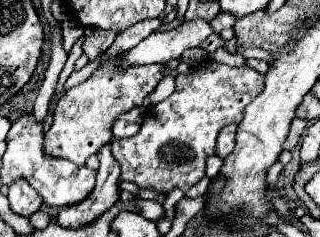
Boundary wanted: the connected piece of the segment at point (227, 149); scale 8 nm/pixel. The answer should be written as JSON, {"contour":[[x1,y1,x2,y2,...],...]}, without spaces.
{"contour":[[230,124,220,130,216,140,216,156,226,158,234,150,234,134,236,134,236,124]]}

